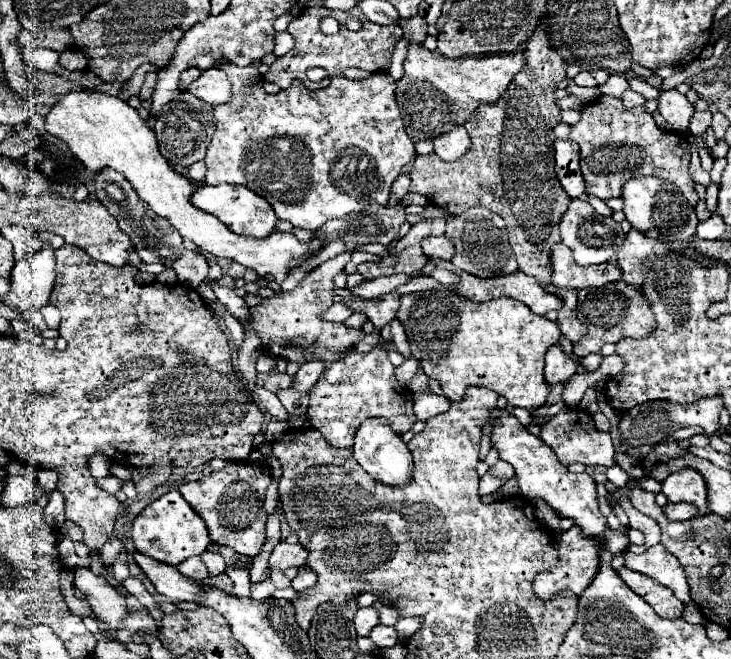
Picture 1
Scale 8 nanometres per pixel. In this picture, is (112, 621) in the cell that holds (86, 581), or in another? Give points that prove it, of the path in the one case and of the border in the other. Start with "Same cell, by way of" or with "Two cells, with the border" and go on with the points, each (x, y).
Same cell, by way of (103, 602)

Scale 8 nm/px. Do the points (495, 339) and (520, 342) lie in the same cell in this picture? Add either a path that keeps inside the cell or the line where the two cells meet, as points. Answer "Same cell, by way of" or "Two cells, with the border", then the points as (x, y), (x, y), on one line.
Same cell, by way of (507, 339)

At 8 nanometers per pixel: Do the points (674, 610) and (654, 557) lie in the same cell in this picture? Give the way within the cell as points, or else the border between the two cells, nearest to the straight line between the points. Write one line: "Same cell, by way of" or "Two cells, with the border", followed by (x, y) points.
Two cells, with the border (624, 567), (649, 576), (649, 578), (660, 582), (663, 586), (668, 586), (675, 593), (675, 596), (684, 603)

